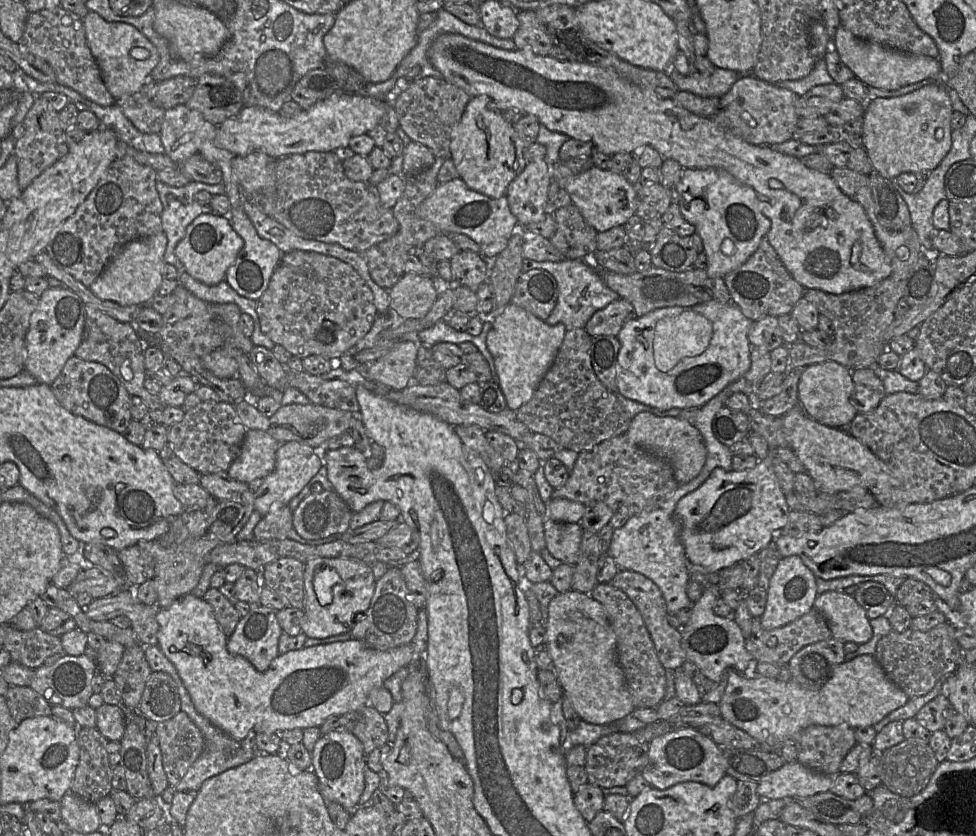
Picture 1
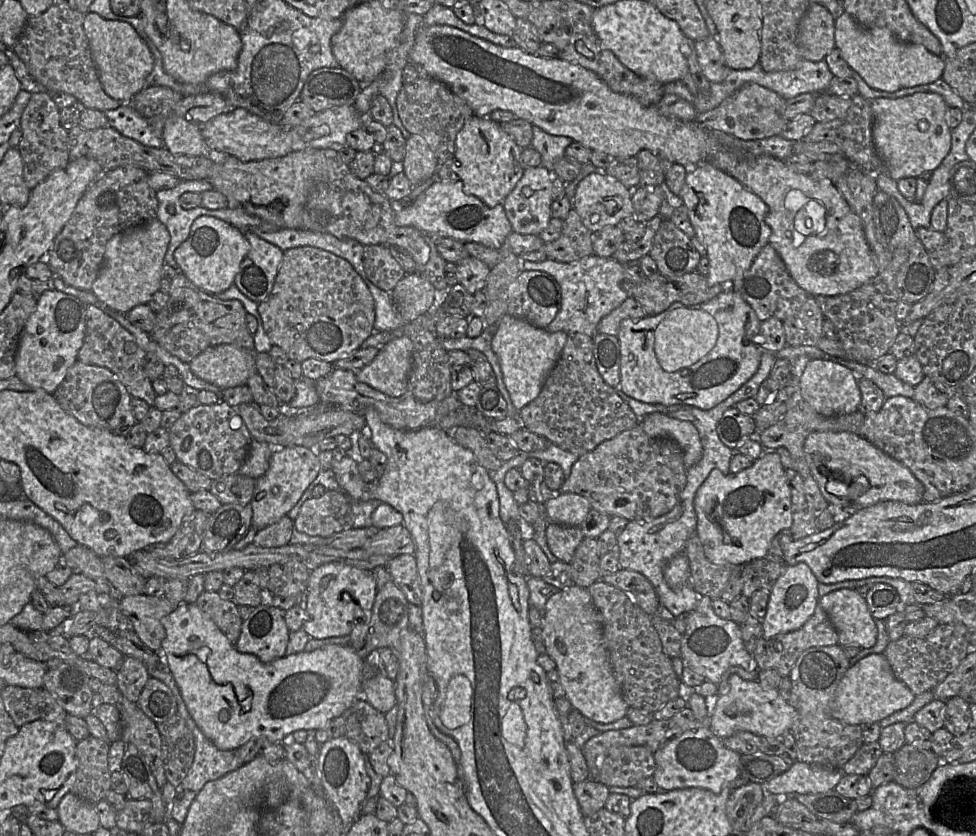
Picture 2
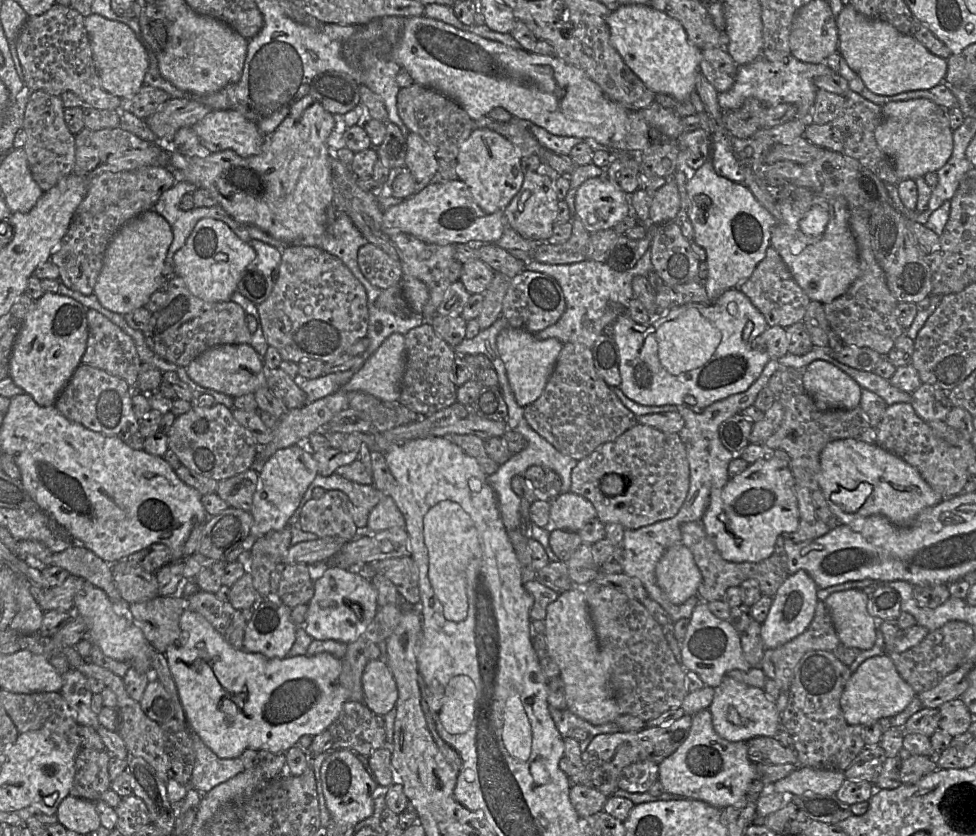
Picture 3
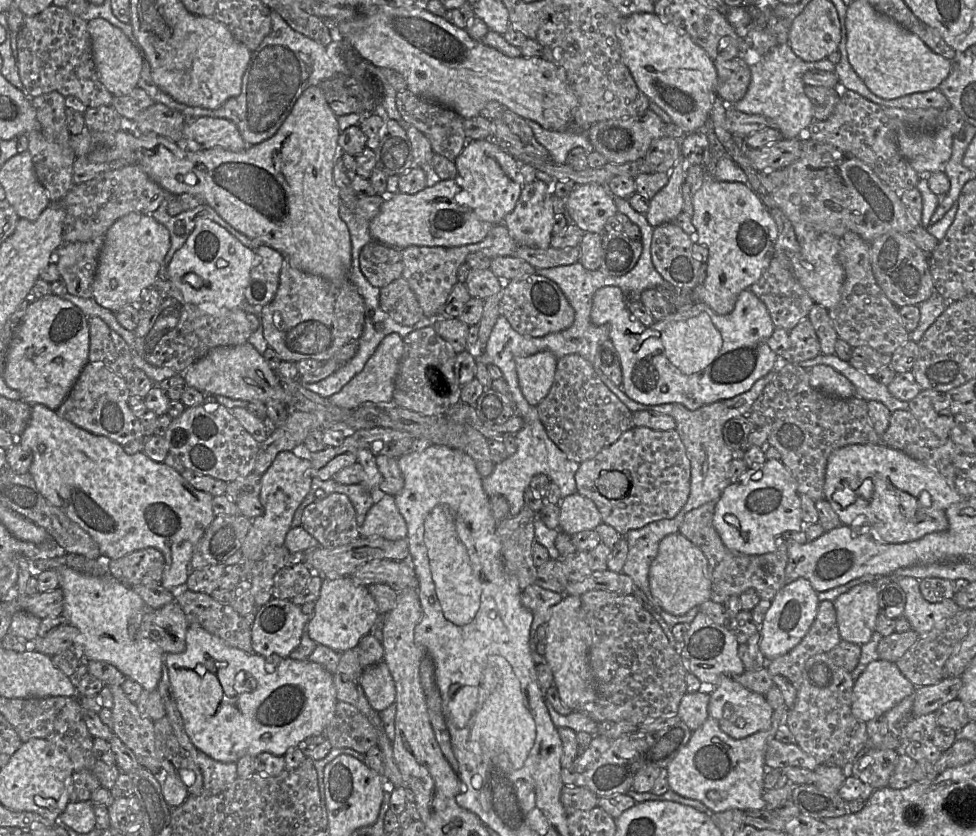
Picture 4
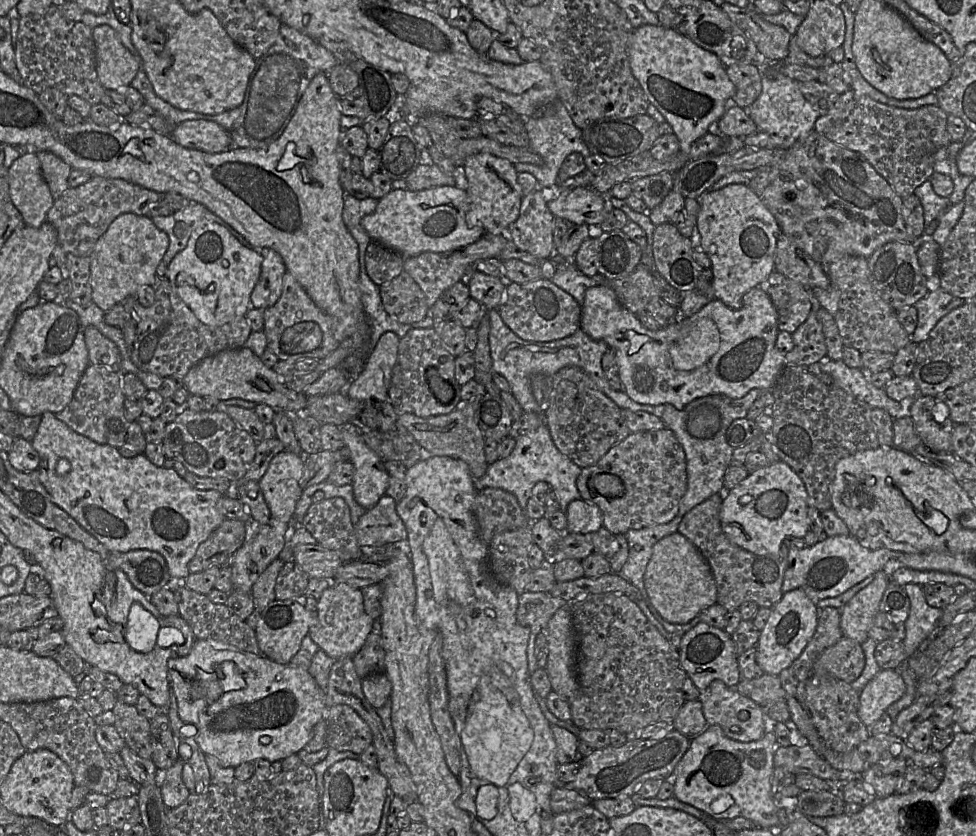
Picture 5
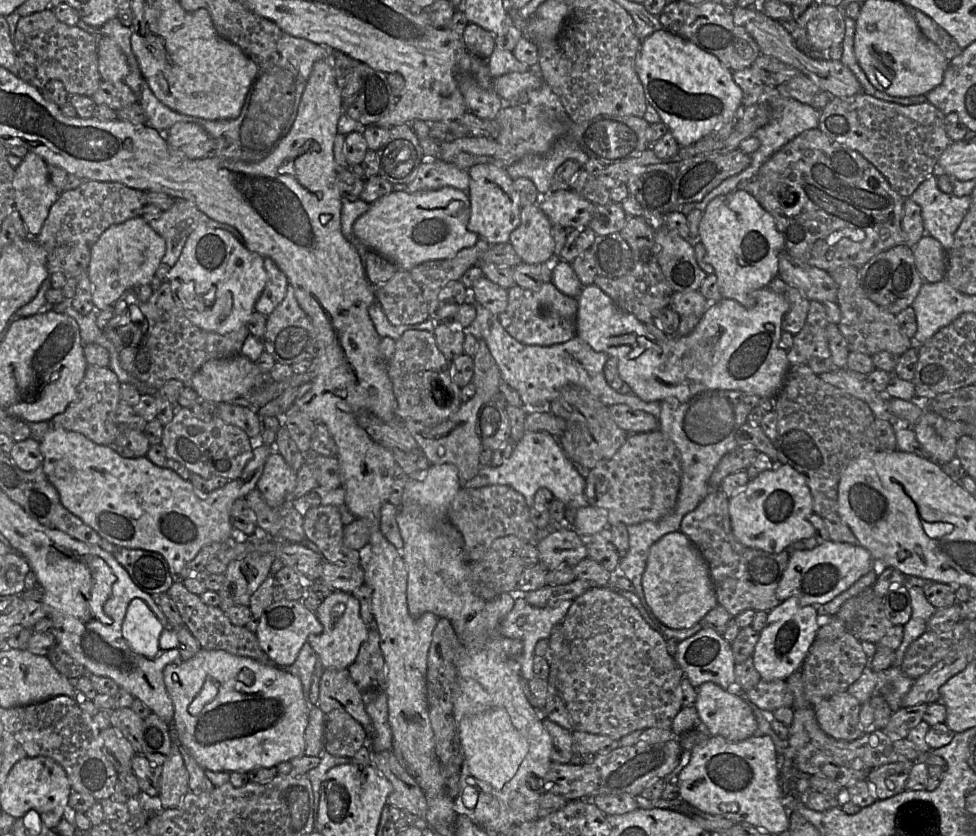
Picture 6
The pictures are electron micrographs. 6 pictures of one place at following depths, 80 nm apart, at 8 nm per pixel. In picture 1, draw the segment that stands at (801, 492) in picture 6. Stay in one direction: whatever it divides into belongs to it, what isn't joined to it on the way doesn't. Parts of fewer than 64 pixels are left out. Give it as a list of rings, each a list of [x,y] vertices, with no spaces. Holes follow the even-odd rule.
[[[771,449],[769,456],[759,460],[754,468],[742,471],[725,471],[716,467],[698,489],[678,501],[675,515],[681,524],[681,541],[691,564],[701,566],[708,572],[720,572],[759,553],[774,540],[775,531],[786,526],[790,510],[774,472],[775,456],[778,456],[776,451]]]

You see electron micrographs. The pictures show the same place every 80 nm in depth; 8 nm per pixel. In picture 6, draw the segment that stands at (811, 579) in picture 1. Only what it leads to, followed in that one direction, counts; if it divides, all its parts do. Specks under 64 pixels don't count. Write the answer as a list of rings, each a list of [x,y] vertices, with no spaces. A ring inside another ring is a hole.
[[[789,597],[770,610],[752,655],[756,670],[765,681],[786,680],[802,669],[805,658],[816,639],[819,613],[815,606],[801,606],[797,597]]]

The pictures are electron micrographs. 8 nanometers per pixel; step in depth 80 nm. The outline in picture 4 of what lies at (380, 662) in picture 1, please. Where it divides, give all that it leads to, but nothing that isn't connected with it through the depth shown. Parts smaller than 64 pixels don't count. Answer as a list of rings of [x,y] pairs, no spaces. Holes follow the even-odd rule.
[[[189,625],[185,651],[167,654],[165,665],[192,743],[224,763],[263,752],[284,756],[306,738],[324,734],[338,702],[333,674],[320,664],[291,658],[273,663],[233,648],[198,625]]]

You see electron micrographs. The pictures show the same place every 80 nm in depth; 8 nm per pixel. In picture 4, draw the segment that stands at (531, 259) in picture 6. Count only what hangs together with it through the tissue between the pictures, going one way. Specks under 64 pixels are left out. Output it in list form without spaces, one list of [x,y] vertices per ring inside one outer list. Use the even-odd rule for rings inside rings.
[[[535,179],[522,187],[515,208],[503,224],[518,245],[547,249],[551,247],[554,216],[552,185]]]

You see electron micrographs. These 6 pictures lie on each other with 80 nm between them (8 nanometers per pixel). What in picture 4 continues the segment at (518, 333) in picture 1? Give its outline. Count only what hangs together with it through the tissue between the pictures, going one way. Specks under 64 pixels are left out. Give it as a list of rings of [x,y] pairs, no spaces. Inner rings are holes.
[[[548,351],[516,360],[519,386],[530,405],[536,407],[549,393],[557,361],[558,359]]]

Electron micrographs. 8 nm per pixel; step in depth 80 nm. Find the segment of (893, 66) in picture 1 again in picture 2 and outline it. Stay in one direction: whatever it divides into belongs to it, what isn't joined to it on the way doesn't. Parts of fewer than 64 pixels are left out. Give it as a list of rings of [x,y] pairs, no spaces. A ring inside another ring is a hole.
[[[845,11],[835,21],[835,48],[871,88],[880,91],[895,92],[932,83],[942,78],[946,67],[943,56],[934,55],[921,44],[900,41],[888,28],[861,27]]]

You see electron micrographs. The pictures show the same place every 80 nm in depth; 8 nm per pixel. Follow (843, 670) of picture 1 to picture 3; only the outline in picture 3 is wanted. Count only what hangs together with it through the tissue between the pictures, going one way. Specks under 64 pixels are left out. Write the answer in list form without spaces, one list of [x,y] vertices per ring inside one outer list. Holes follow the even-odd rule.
[[[887,653],[865,660],[852,673],[841,696],[841,709],[851,725],[870,725],[882,718],[902,712],[917,693],[899,675],[895,664]],[[727,674],[715,688],[709,710],[716,733],[731,742],[748,741],[758,736],[775,737],[782,728],[782,716],[777,710],[776,701],[769,698],[764,689],[745,685]]]

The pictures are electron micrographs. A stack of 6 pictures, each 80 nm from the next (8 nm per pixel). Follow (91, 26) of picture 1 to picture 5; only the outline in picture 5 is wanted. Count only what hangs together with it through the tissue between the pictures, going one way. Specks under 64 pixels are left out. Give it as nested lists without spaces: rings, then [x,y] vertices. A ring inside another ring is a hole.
[[[109,25],[92,29],[95,42],[95,67],[105,89],[127,87],[135,78],[139,63],[123,45],[119,34]]]

